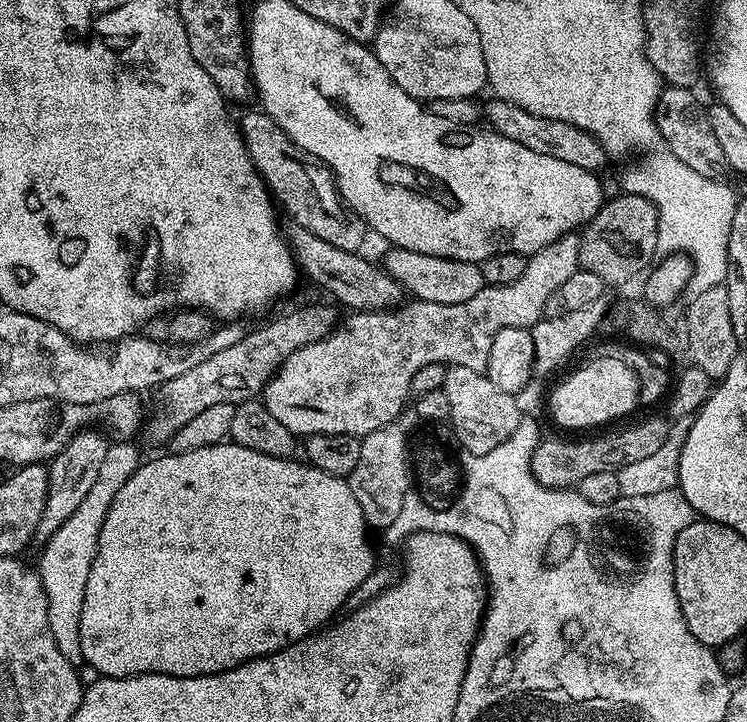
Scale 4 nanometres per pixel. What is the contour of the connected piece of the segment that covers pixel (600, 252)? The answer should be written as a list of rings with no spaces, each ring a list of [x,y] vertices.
[[[619,195],[613,200],[612,197],[605,199],[598,214],[594,214],[579,233],[580,266],[590,270],[590,274],[598,274],[605,286],[634,279],[658,256],[658,214],[655,206],[640,195]]]

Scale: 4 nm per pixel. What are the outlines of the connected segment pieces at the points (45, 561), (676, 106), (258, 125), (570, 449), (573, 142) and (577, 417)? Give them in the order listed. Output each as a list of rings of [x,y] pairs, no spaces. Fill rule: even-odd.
[[[132,442],[109,443],[106,462],[102,462],[102,470],[98,470],[98,478],[94,486],[90,486],[90,494],[82,498],[78,510],[54,530],[49,540],[43,541],[44,553],[40,556],[40,581],[48,595],[48,608],[82,608],[82,598],[86,598],[86,578],[90,578],[90,566],[98,550],[98,534],[102,530],[102,522],[106,522],[106,510],[110,510],[110,502],[114,502],[114,494],[126,486],[126,482],[137,472],[142,463],[142,455]]]
[[[665,87],[656,104],[656,125],[663,147],[674,154],[675,160],[686,162],[686,166],[694,170],[696,176],[720,182],[725,179],[724,175],[729,175],[730,169],[710,127],[705,105],[700,105],[700,100],[694,93],[692,88]]]
[[[263,110],[255,111],[246,113],[242,118],[239,117],[240,133],[244,136],[244,145],[254,162],[256,171],[259,172],[265,184],[268,185],[268,191],[278,201],[279,207],[283,211],[285,208],[292,215],[293,221],[291,223],[295,227],[310,230],[310,234],[318,234],[318,238],[322,238],[325,242],[330,242],[330,246],[338,246],[338,250],[360,252],[363,249],[364,232],[366,233],[364,219],[347,207],[344,201],[341,200],[333,177],[319,163],[306,158],[305,153],[297,148],[295,142]]]
[[[663,415],[652,416],[641,424],[632,424],[629,428],[620,428],[617,432],[608,432],[605,436],[592,434],[589,440],[548,440],[541,439],[540,445],[532,455],[532,473],[542,486],[547,488],[566,488],[579,486],[584,478],[603,471],[619,470],[624,464],[641,461],[667,440],[669,421]]]
[[[492,98],[488,108],[486,104],[486,120],[489,120],[487,123],[494,131],[510,138],[510,142],[522,142],[526,150],[547,154],[549,158],[562,158],[562,162],[570,162],[570,166],[582,166],[582,170],[599,173],[604,160],[606,161],[604,147],[586,130],[570,122],[558,122],[554,118],[542,118],[538,114],[530,114],[530,110],[522,110],[522,106],[514,106],[514,102]]]
[[[612,354],[612,356],[600,356],[597,360],[592,360],[589,364],[584,364],[581,368],[576,368],[552,393],[548,396],[548,412],[552,415],[552,420],[560,428],[592,428],[588,430],[596,430],[599,424],[608,424],[611,420],[616,420],[619,416],[624,416],[627,412],[632,412],[635,408],[638,408],[640,404],[640,387],[638,386],[638,378],[634,374],[634,370],[630,370],[630,366],[624,360],[621,360],[619,355]]]

